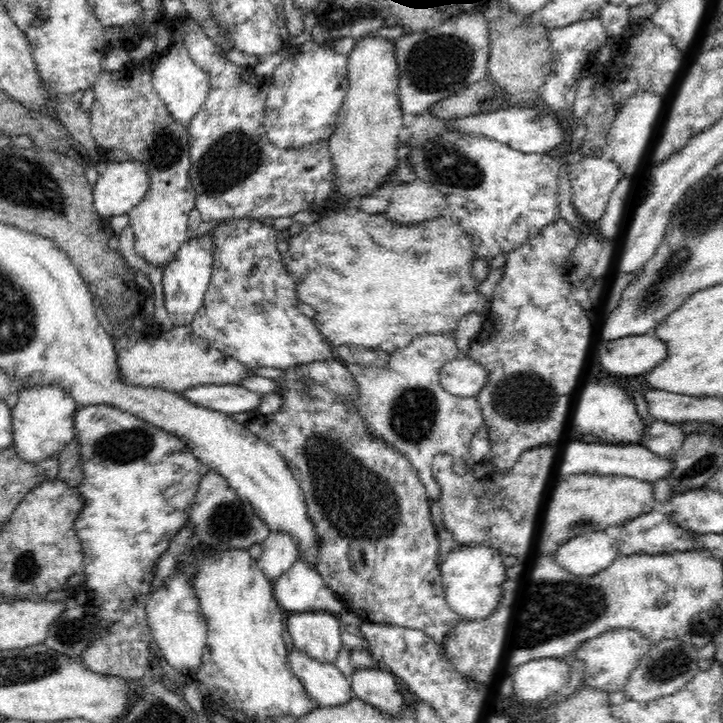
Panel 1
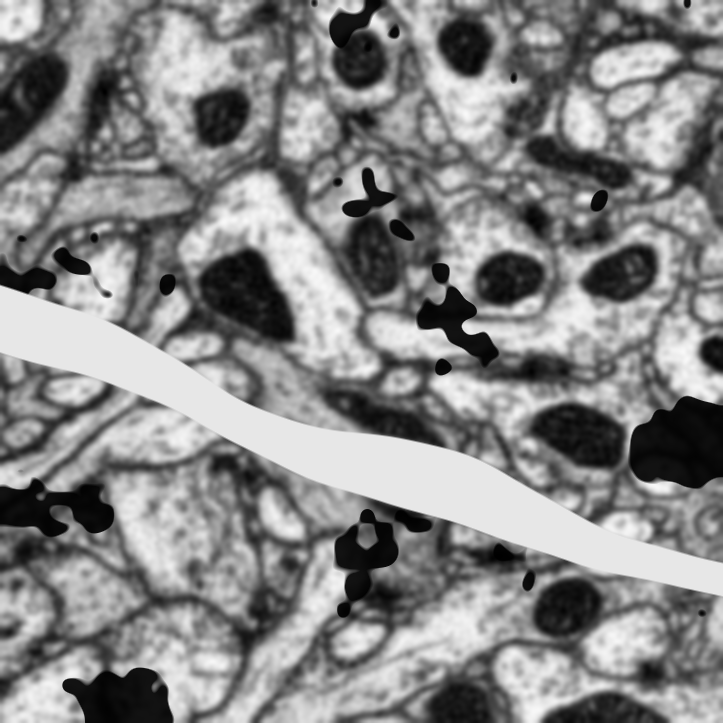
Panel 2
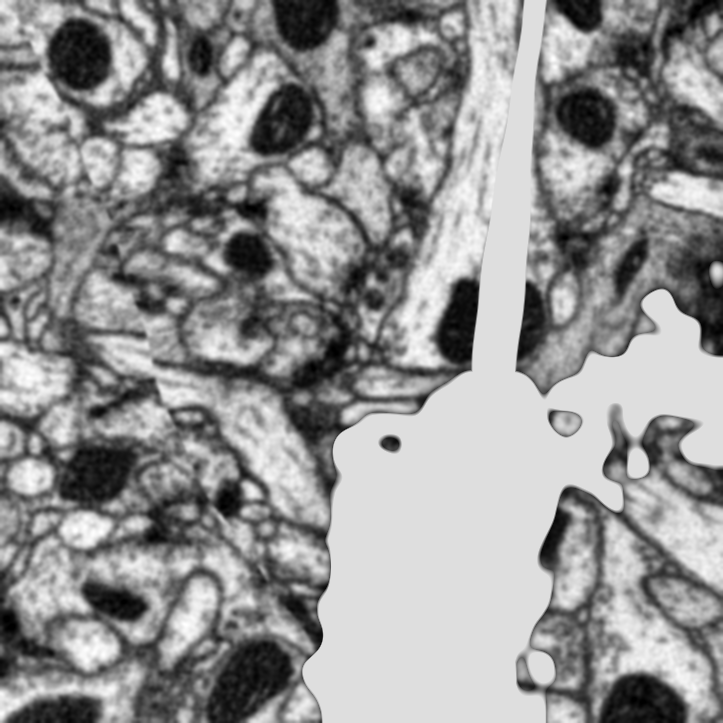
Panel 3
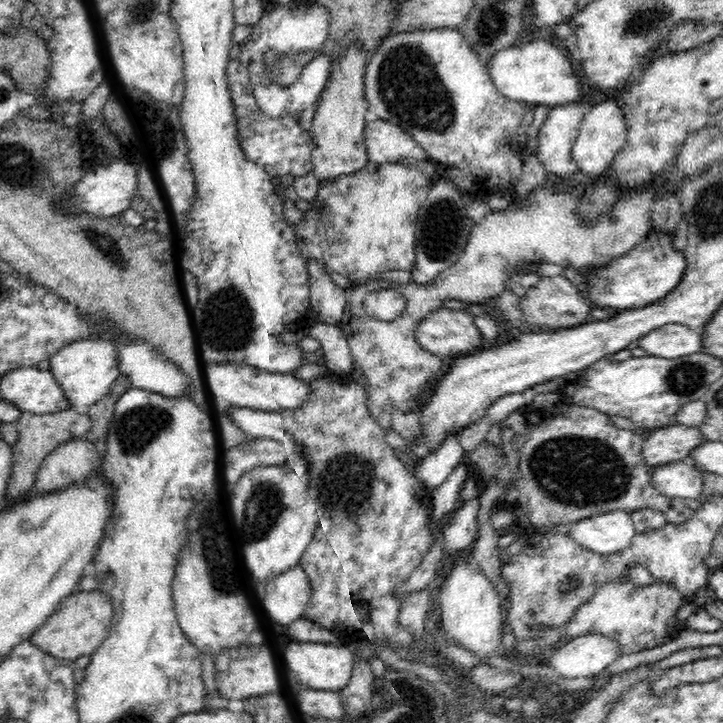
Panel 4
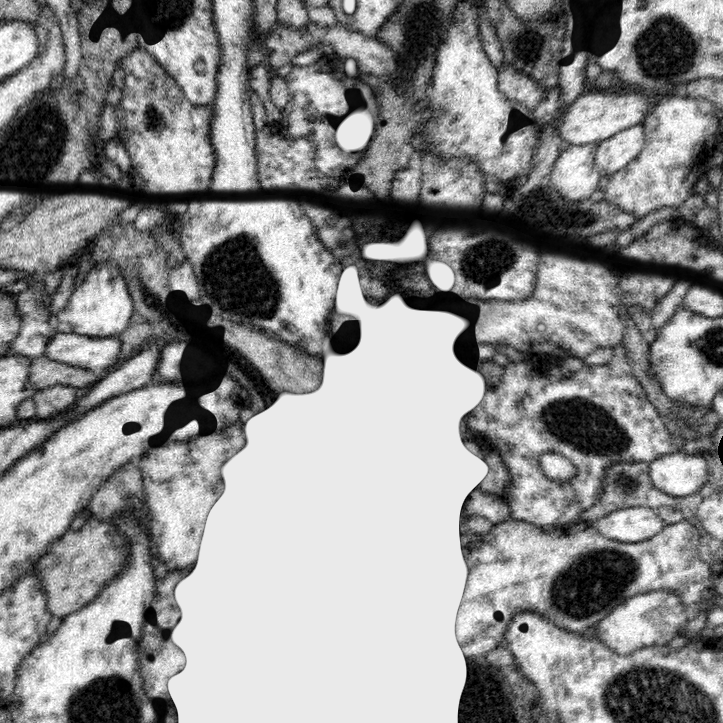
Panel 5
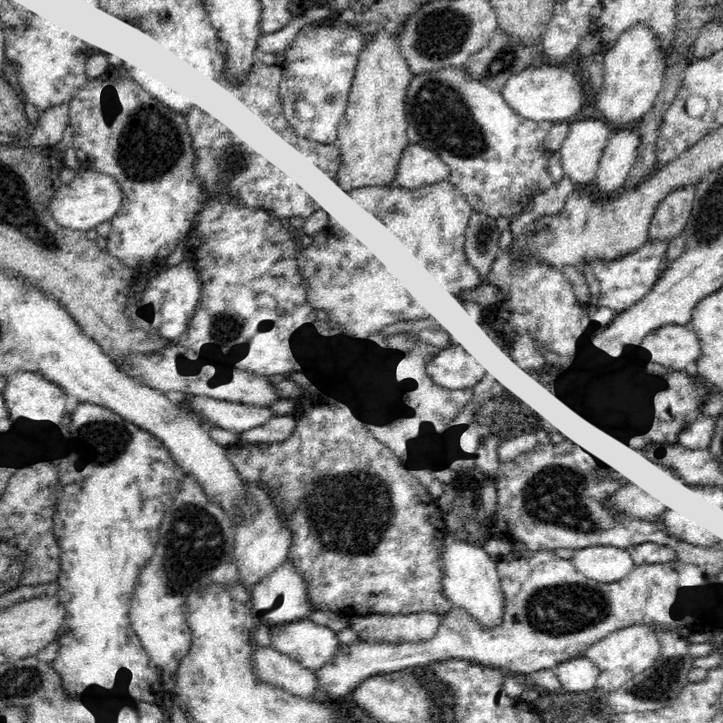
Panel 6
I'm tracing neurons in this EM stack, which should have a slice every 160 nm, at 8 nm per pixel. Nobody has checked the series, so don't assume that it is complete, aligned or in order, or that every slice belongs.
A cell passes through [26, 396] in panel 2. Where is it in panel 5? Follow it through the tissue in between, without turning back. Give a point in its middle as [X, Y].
[45, 373]

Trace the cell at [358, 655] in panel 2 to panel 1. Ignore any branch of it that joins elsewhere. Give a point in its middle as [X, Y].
[319, 635]

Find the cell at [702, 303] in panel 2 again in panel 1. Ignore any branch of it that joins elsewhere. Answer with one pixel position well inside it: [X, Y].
[630, 357]

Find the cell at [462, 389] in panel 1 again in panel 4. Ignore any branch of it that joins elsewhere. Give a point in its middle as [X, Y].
[448, 334]

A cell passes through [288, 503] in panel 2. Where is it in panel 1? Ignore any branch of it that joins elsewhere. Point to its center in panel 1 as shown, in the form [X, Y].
[301, 588]

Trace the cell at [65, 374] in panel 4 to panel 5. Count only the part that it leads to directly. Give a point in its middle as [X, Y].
[100, 307]

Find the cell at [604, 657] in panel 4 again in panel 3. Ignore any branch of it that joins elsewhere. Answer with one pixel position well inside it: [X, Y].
[87, 644]

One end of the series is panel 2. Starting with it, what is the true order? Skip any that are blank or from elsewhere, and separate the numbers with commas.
2, 5, 3, 4, 6, 1

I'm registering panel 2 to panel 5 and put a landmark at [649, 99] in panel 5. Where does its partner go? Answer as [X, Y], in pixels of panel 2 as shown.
[657, 62]

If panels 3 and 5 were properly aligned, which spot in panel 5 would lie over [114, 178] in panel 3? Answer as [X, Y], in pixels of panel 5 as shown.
[594, 182]

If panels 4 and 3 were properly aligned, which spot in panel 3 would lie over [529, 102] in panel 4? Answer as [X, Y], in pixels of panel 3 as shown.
[174, 148]

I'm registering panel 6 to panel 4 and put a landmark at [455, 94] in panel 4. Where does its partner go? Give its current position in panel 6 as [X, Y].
[489, 112]

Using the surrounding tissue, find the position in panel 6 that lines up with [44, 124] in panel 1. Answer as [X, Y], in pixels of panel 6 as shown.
[26, 136]

